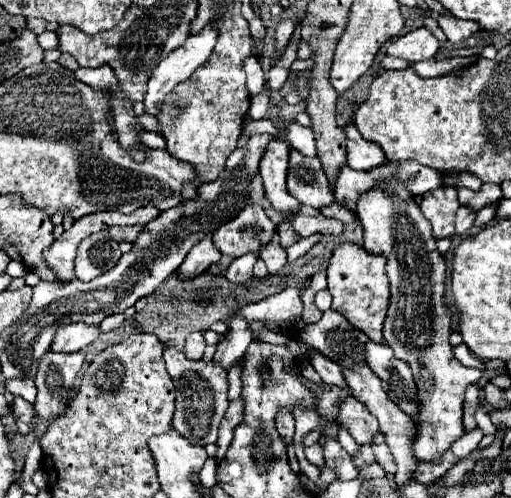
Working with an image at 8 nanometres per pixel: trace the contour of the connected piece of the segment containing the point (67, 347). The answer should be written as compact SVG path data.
M86 324L60 326L56 330L50 350L54 350L54 352L80 352L82 348L92 344L98 338L98 334L100 334L98 326L86 326Z

